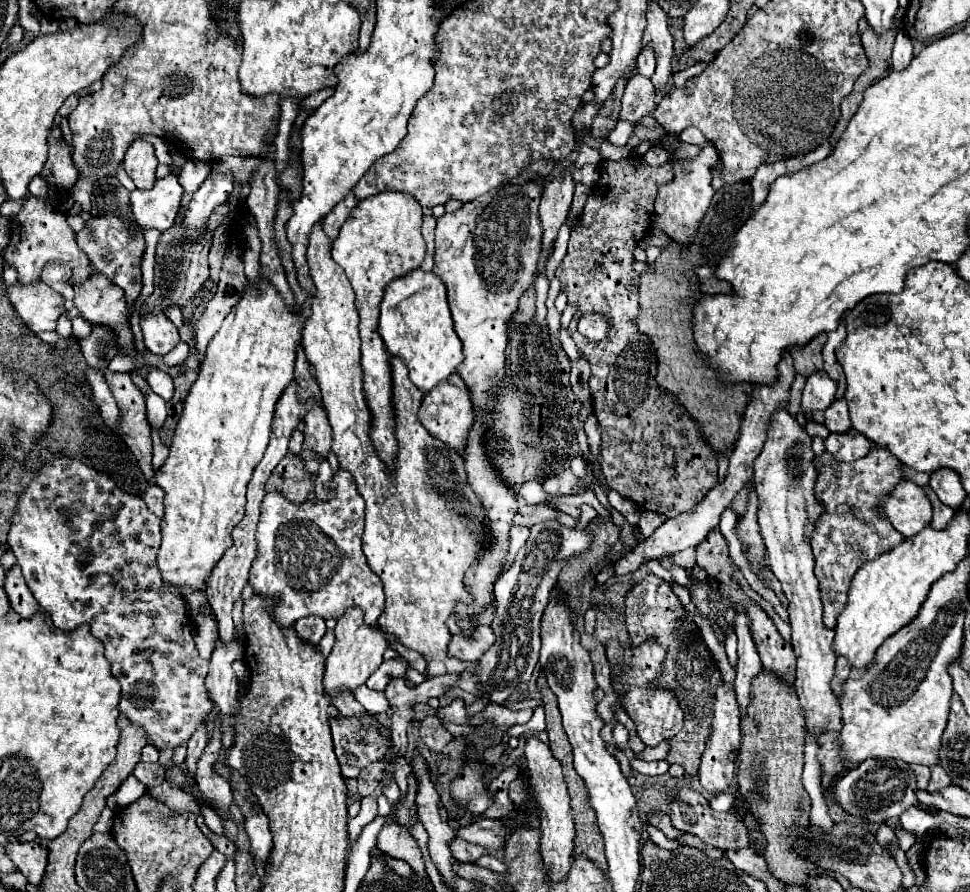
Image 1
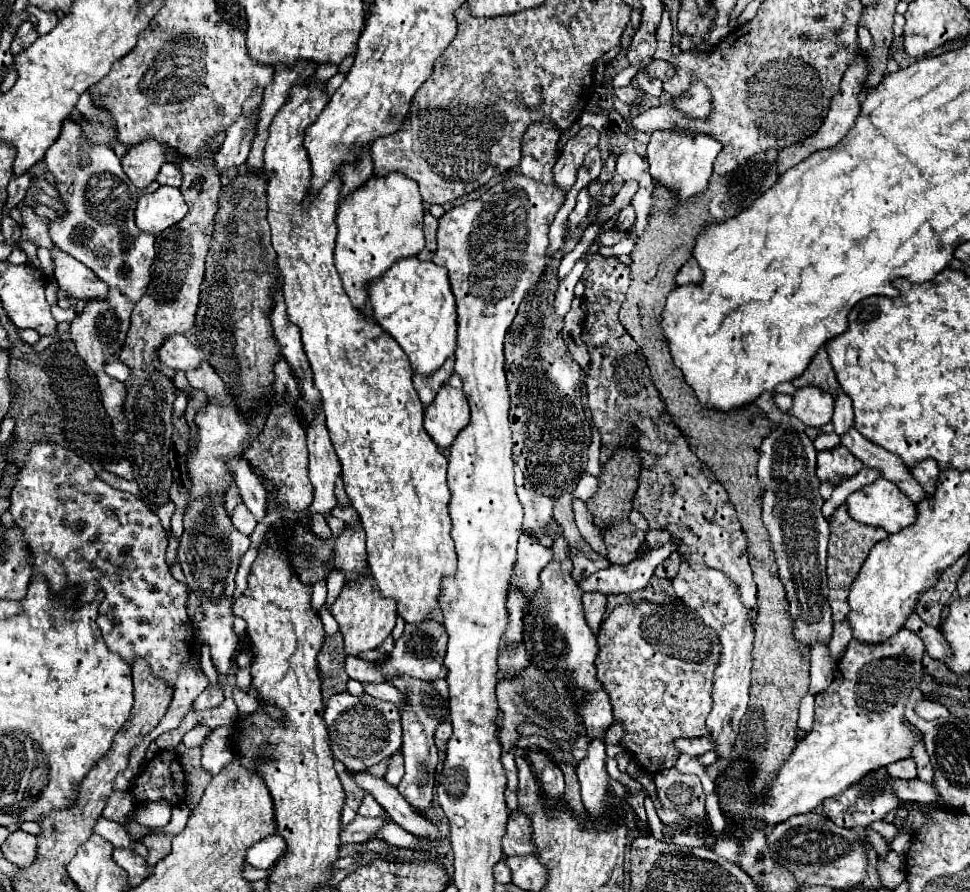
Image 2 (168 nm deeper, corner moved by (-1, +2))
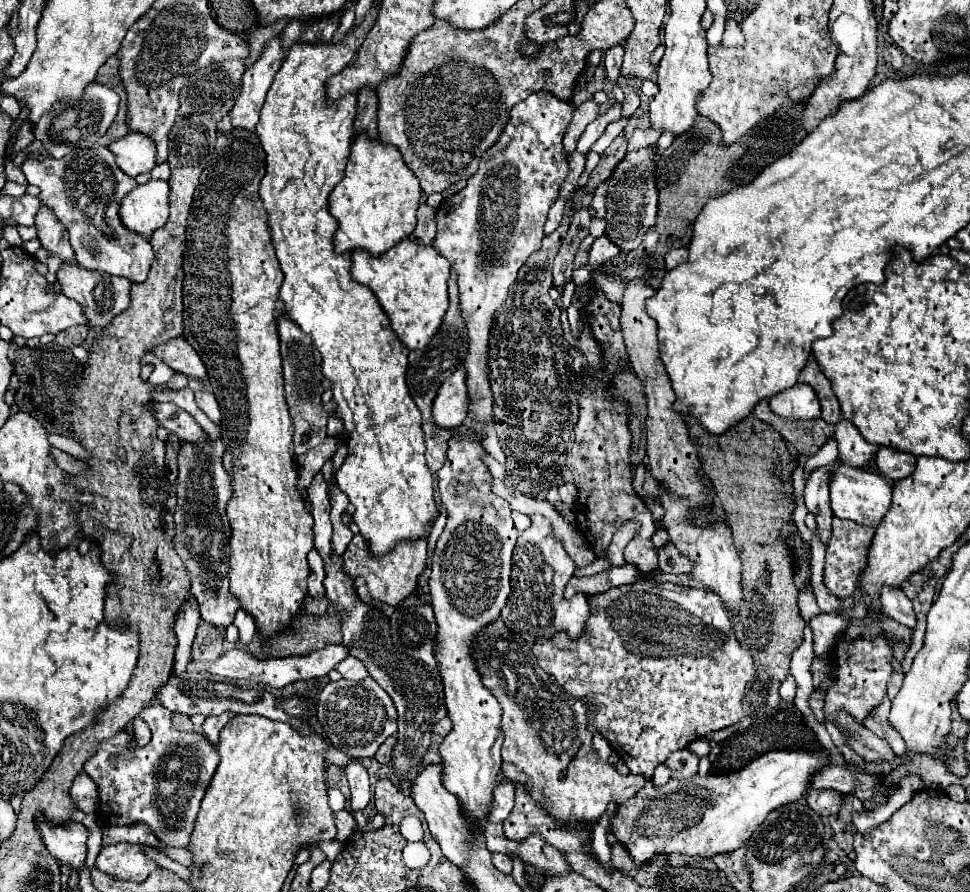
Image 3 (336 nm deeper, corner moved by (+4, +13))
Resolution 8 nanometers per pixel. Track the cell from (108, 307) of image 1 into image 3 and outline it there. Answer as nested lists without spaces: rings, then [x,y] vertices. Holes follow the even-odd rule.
[[[40,204],[34,220],[36,220],[40,244],[48,252],[60,256],[60,260],[64,260],[64,262],[74,260],[74,252],[70,248],[70,238],[66,236],[66,228],[62,228],[62,222],[54,216],[54,212],[50,212],[50,208]]]

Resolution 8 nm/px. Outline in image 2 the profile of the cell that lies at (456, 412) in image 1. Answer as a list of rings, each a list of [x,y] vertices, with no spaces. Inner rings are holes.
[[[457,373],[437,391],[433,403],[425,407],[423,425],[439,447],[451,447],[457,433],[469,423],[469,405]]]

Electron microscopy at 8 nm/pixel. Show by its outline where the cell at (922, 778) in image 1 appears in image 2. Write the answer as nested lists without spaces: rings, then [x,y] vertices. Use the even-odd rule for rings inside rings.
[[[901,759],[897,763],[887,765],[887,771],[891,777],[897,779],[917,779],[917,763],[913,759]]]

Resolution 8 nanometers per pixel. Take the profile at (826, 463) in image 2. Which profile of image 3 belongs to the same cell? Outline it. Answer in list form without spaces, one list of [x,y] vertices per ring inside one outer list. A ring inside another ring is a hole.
[[[824,466],[820,470],[814,470],[808,478],[806,490],[804,490],[804,502],[808,512],[812,512],[816,516],[816,532],[822,540],[824,546],[828,546],[830,542],[830,534],[832,534],[832,510],[830,510],[830,500],[828,500],[828,484],[830,484],[830,466]]]

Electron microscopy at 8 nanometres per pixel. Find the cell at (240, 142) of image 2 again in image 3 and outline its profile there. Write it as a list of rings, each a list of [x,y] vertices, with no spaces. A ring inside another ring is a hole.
[[[274,36],[264,44],[258,60],[250,68],[246,68],[242,76],[242,92],[230,112],[234,128],[254,130],[260,118],[260,108],[266,100],[266,92],[272,86],[272,80],[280,70],[282,60],[282,44],[278,44],[278,36]]]

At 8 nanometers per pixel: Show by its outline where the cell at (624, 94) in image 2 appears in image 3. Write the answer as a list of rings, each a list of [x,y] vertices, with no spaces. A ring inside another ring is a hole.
[[[612,46],[604,52],[604,68],[608,74],[608,80],[614,84],[614,92],[620,90],[620,86],[616,86],[616,80],[620,76],[620,66],[622,66],[622,56],[624,56],[624,48],[622,46]]]

